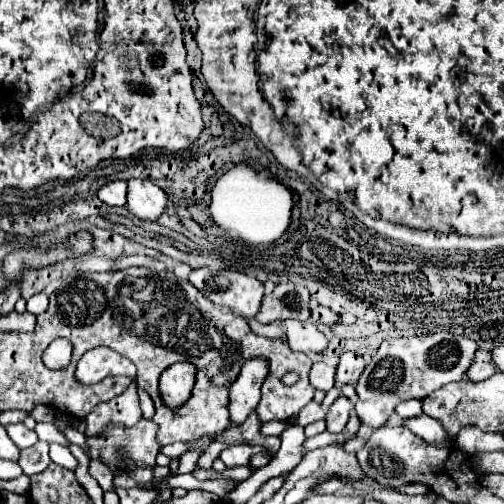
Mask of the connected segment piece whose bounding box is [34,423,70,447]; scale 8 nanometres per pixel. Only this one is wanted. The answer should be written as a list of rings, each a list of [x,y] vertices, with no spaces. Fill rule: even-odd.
[[[38,423],[34,431],[38,433],[40,439],[44,439],[44,441],[48,441],[48,443],[60,443],[60,445],[64,445],[64,447],[70,445],[70,441],[66,439],[66,435],[60,435],[60,429],[58,429],[56,425],[50,425],[50,423]]]

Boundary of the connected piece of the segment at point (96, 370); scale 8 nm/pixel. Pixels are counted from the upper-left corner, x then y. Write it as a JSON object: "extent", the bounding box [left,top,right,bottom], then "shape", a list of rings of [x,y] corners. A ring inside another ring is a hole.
{"extent":[74,347,136,385],"shape":[[[94,347],[84,353],[74,373],[80,385],[100,383],[108,375],[126,375],[135,380],[136,367],[130,359],[118,355],[116,351],[110,351],[108,347]]]}

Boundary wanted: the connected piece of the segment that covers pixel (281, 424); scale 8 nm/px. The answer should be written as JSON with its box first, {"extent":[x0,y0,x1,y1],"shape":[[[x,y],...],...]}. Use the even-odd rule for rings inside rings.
{"extent":[262,421,287,436],"shape":[[[270,421],[262,423],[262,433],[264,435],[280,436],[287,428],[287,421]]]}

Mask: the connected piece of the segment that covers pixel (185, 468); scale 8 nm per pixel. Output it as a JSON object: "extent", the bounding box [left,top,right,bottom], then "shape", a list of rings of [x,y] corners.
{"extent":[176,449,204,474],"shape":[[[197,449],[196,451],[188,451],[184,455],[182,455],[179,459],[179,466],[176,474],[185,474],[192,472],[201,457],[204,453],[204,449]]]}

